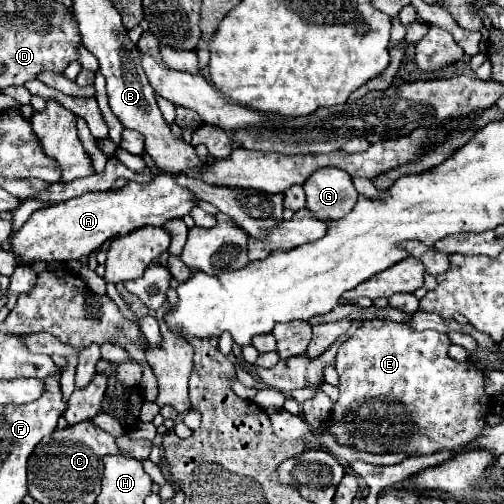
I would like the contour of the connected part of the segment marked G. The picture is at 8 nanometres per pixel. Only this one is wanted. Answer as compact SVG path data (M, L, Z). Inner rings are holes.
M340 168L318 170L304 182L308 210L318 220L338 220L356 204L356 188L348 172Z

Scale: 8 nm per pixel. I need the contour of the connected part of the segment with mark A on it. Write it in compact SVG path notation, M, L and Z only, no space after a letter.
M158 174L152 182L148 184L138 184L138 182L128 182L124 188L120 190L108 190L108 192L92 192L92 194L84 194L80 198L70 198L68 202L60 202L52 208L44 208L44 210L36 210L26 224L12 234L12 252L18 258L18 264L22 266L30 266L38 260L42 262L68 262L68 260L80 260L82 256L92 254L94 250L98 250L106 240L116 238L116 236L124 236L132 230L138 230L142 226L162 226L166 220L172 218L182 218L186 216L196 204L196 196L178 186L174 182L174 178L170 174Z

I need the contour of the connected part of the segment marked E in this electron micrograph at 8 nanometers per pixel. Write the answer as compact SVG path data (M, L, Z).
M364 320L362 326L338 348L336 370L340 374L340 400L332 408L326 430L340 444L354 444L360 452L384 454L406 452L408 456L432 454L438 450L456 450L476 440L486 428L486 412L492 398L484 394L484 374L470 362L458 364L448 356L450 338L428 330L416 332L406 322Z

